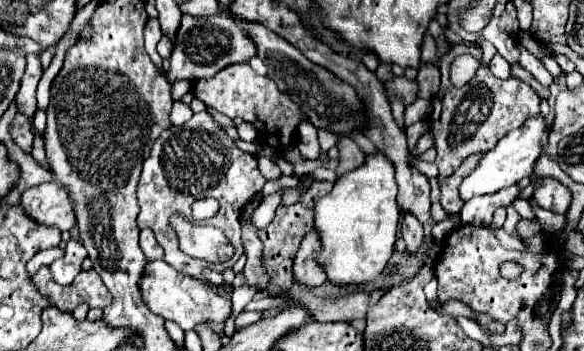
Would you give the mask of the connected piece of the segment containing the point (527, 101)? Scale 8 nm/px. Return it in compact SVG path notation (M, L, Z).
M430 34L426 36L422 60L437 62L441 73L440 90L432 98L432 112L430 112L430 124L434 128L434 146L438 150L436 164L440 168L440 176L438 176L440 180L448 178L464 162L464 158L468 158L470 154L476 154L476 152L492 150L506 132L520 128L530 116L538 116L538 112L540 112L540 98L530 84L526 84L518 78L498 80L496 76L490 74L490 70L482 68L482 65L478 68L478 76L470 84L456 88L450 82L452 60L463 54L470 54L477 58L478 54L483 53L480 46L481 40L482 37L478 36L475 47L451 44L450 52L437 58L438 50L434 40Z

